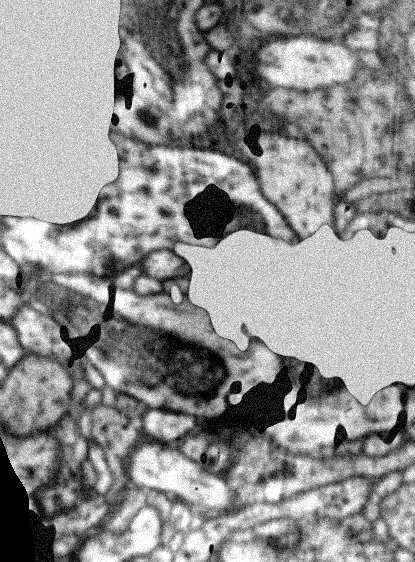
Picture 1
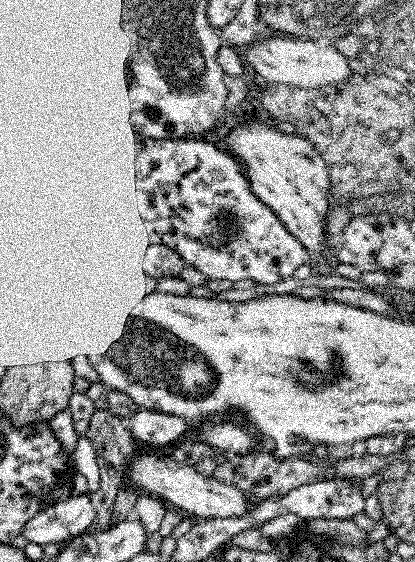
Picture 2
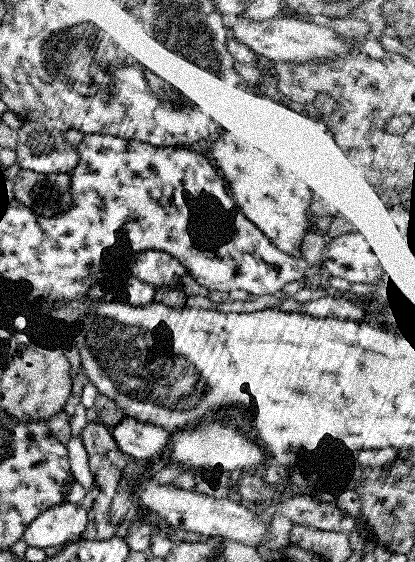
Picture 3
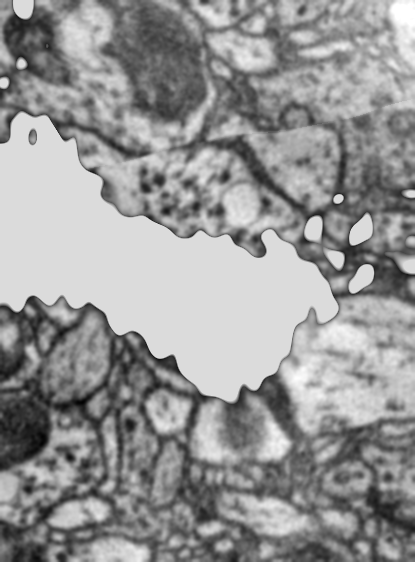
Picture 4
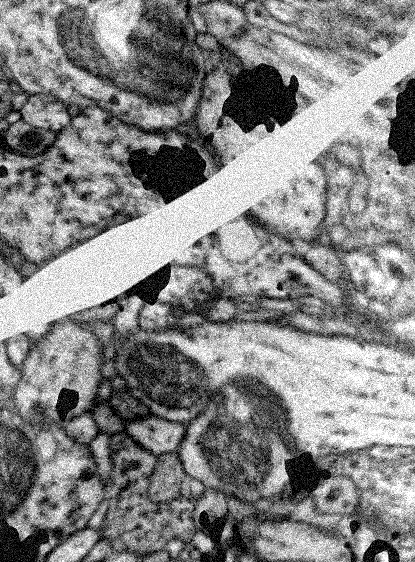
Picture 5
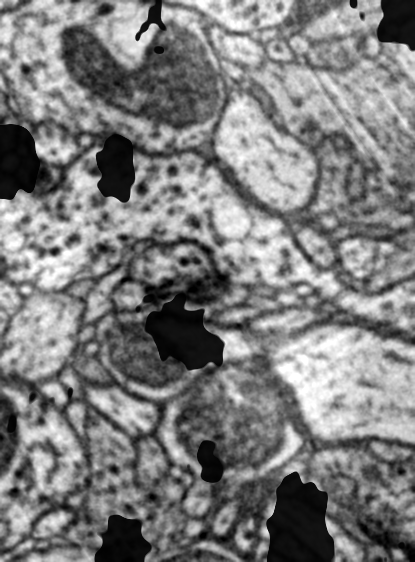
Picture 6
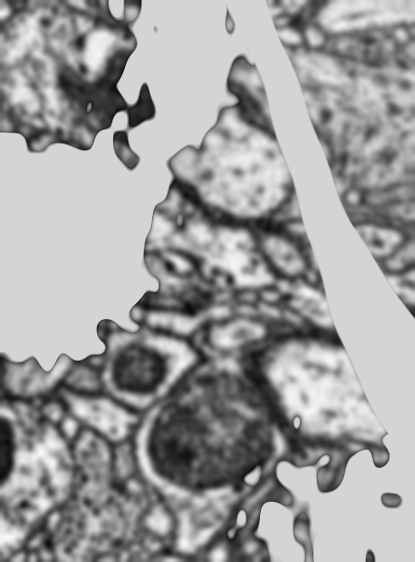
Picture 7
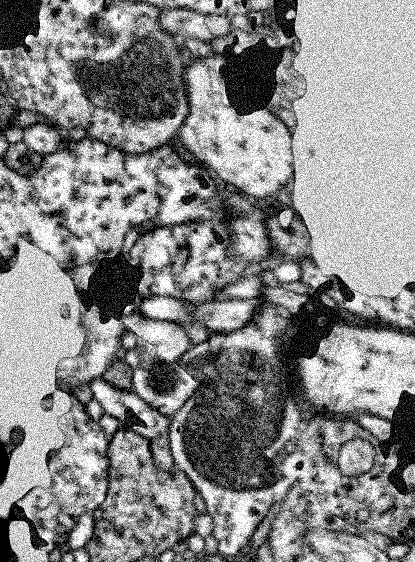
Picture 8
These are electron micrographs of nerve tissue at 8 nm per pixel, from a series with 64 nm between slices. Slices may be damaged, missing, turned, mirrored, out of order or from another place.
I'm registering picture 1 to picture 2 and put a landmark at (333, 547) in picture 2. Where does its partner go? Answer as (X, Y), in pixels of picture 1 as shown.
(331, 551)

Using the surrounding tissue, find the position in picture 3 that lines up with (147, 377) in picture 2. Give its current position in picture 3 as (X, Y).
(136, 389)

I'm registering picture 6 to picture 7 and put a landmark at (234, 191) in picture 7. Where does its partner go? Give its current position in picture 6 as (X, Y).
(264, 181)

